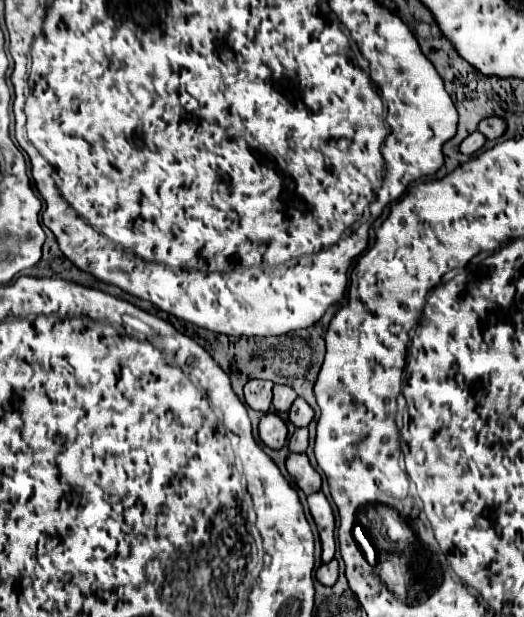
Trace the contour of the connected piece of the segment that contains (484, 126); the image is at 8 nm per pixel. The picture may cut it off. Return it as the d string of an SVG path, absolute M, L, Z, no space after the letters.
M498 116L494 118L484 118L480 124L478 124L478 132L482 132L486 136L486 140L494 140L494 138L500 138L506 130L506 122Z

